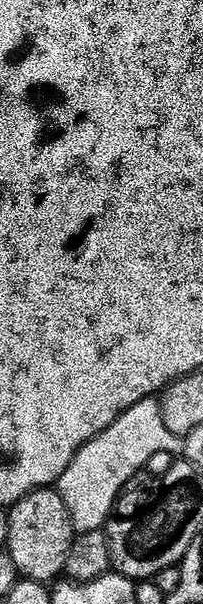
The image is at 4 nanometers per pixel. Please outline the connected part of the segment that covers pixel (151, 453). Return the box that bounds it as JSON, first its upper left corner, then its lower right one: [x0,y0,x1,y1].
[55,398,182,532]

